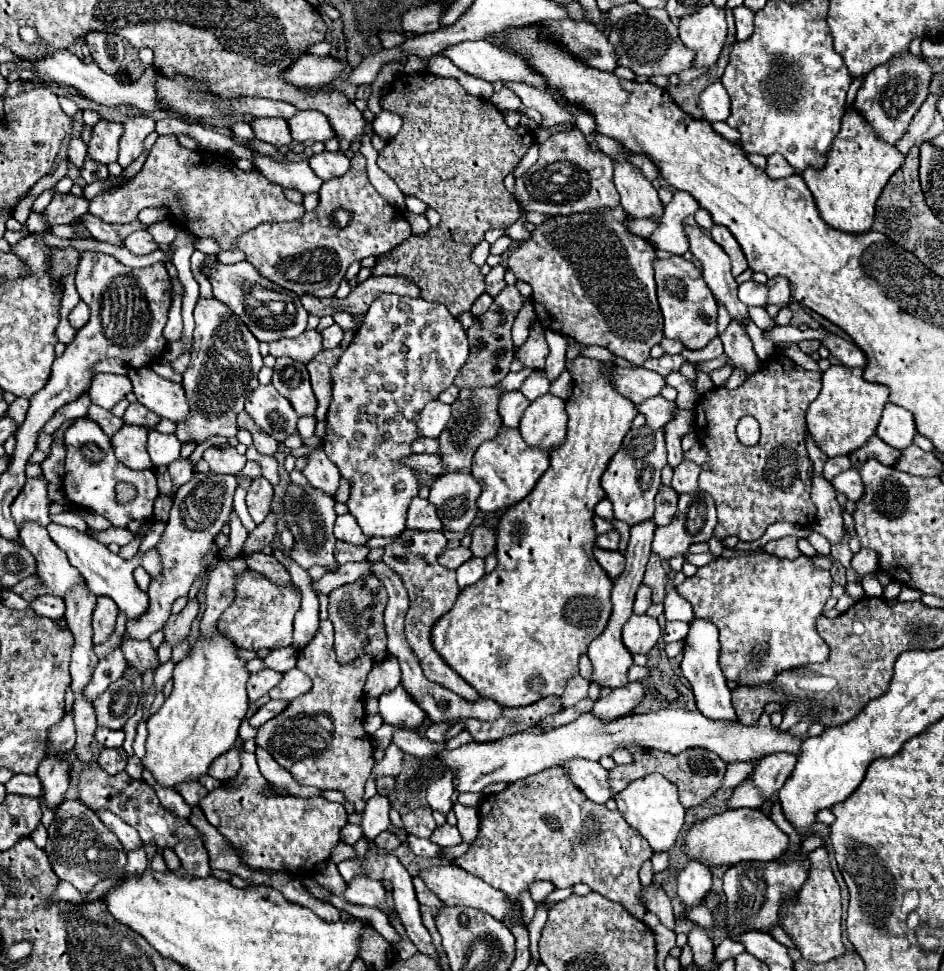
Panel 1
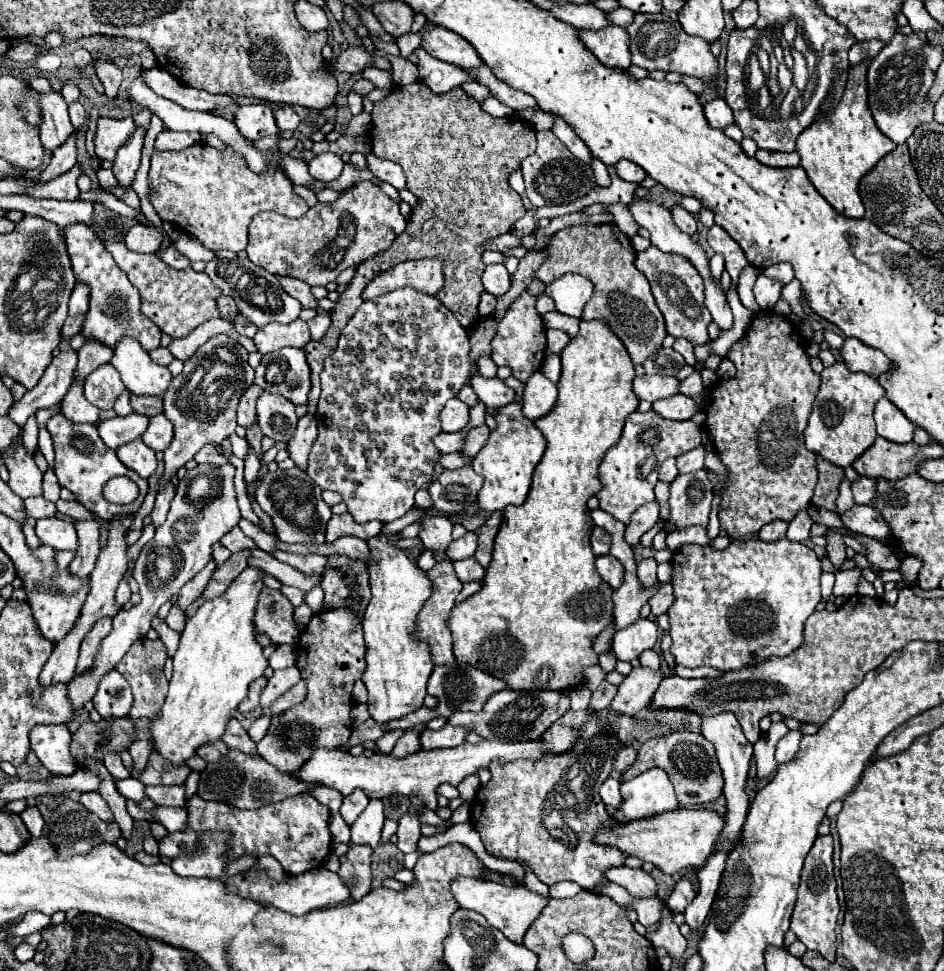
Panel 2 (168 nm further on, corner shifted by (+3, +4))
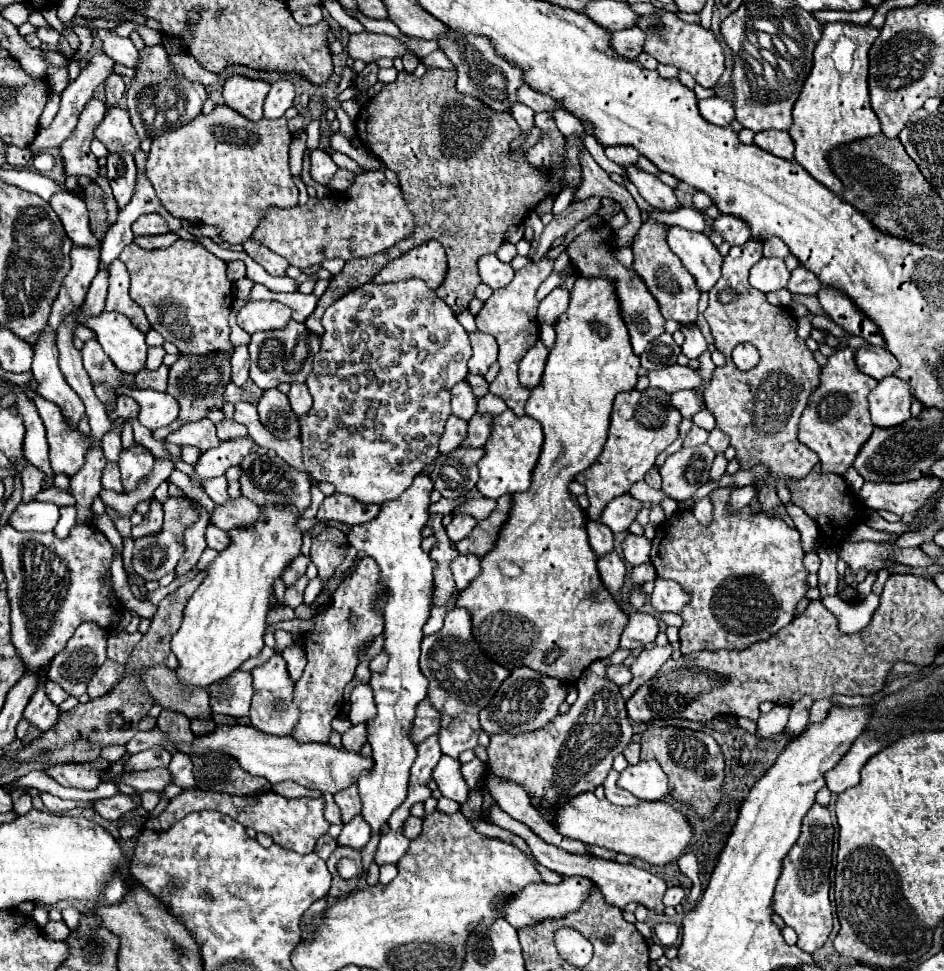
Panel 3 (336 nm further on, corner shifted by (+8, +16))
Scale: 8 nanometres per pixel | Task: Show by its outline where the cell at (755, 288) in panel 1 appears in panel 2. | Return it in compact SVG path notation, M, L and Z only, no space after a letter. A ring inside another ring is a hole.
M759 274L757 282L753 286L753 294L755 294L757 304L763 310L771 310L777 304L777 300L781 298L781 288L783 288L783 284L779 280L773 280L773 278L767 278L765 274Z

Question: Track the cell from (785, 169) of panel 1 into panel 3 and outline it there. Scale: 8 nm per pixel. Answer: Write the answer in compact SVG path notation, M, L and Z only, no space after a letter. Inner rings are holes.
M768 130L768 132L758 132L754 136L754 144L760 146L762 150L776 154L780 158L792 160L792 138L788 136L788 132L778 132L778 130Z

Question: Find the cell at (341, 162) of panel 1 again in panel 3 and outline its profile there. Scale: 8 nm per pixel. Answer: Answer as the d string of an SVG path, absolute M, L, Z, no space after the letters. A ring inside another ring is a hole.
M322 150L310 152L310 174L316 182L328 184L328 180L336 174L336 170L338 170L338 166L328 152L322 152Z

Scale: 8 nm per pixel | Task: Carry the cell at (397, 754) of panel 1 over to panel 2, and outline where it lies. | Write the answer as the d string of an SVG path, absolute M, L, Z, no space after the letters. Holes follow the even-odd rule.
M423 724L405 730L403 736L397 740L397 744L395 744L395 748L393 748L391 754L397 756L397 758L403 758L403 756L409 756L409 754L417 752L417 750L421 748L421 746L419 746L419 734L421 734L423 730L425 730Z

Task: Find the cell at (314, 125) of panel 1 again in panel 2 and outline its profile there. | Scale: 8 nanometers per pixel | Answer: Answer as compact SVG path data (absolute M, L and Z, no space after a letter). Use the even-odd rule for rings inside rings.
M283 106L279 110L275 110L275 120L279 120L279 130L297 130L297 126L301 124L301 118L295 114L295 110L291 106Z

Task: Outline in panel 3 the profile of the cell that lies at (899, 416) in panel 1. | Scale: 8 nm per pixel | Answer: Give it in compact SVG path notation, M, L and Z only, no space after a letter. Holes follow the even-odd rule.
M886 376L868 394L874 426L892 428L910 418L910 388L896 376Z

